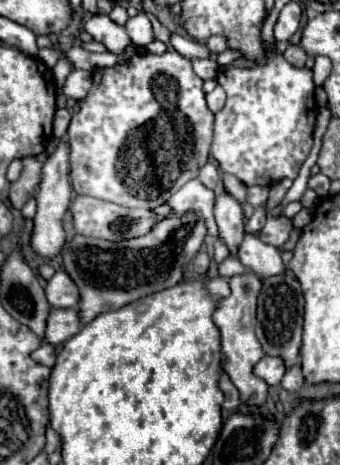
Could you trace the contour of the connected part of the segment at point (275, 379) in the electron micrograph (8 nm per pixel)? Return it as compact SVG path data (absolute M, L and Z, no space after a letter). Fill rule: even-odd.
M263 356L257 364L255 364L255 368L253 368L253 372L259 376L259 378L263 378L269 386L275 386L275 384L279 384L281 382L281 378L283 378L283 374L285 374L285 362L283 362L283 358L279 358L279 356Z

